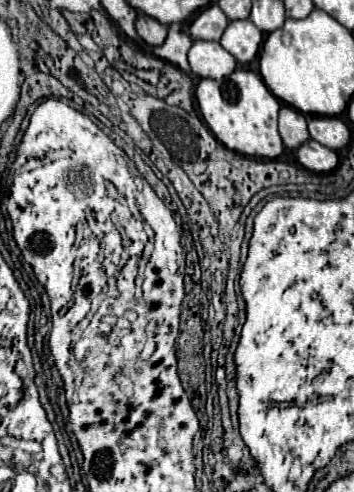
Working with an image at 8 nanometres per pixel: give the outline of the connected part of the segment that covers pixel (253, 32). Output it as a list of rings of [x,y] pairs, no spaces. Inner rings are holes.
[[[250,20],[230,22],[228,28],[224,30],[222,38],[220,38],[220,44],[240,64],[246,64],[246,62],[250,62],[250,60],[256,58],[260,42],[262,42],[262,32]]]

